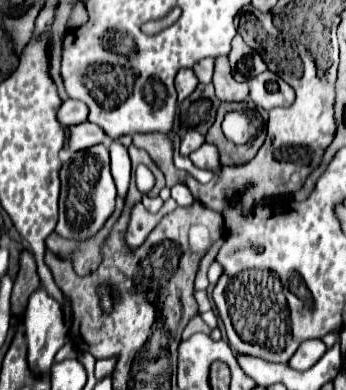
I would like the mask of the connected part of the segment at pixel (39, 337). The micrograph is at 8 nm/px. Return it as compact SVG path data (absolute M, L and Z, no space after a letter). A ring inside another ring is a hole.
M42 286L28 300L24 328L30 368L36 374L50 372L56 352L68 340L68 328L64 326L62 310L42 292Z

